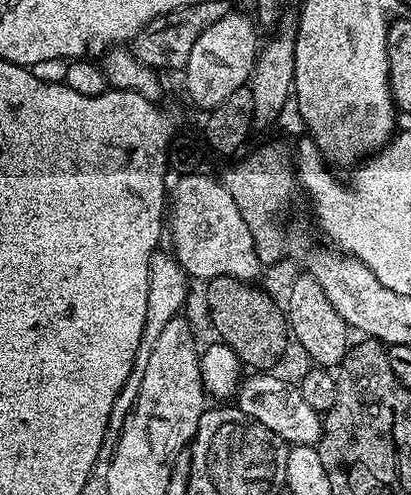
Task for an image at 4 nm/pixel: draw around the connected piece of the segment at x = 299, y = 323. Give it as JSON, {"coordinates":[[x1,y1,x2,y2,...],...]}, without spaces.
{"coordinates":[[309,275,298,277,290,285,290,294,284,301,284,312,289,336,311,357,315,366,333,370,342,364,347,349,352,344,351,330,344,319,340,319,340,311,332,307,328,295,324,295,324,287,316,283]]}

